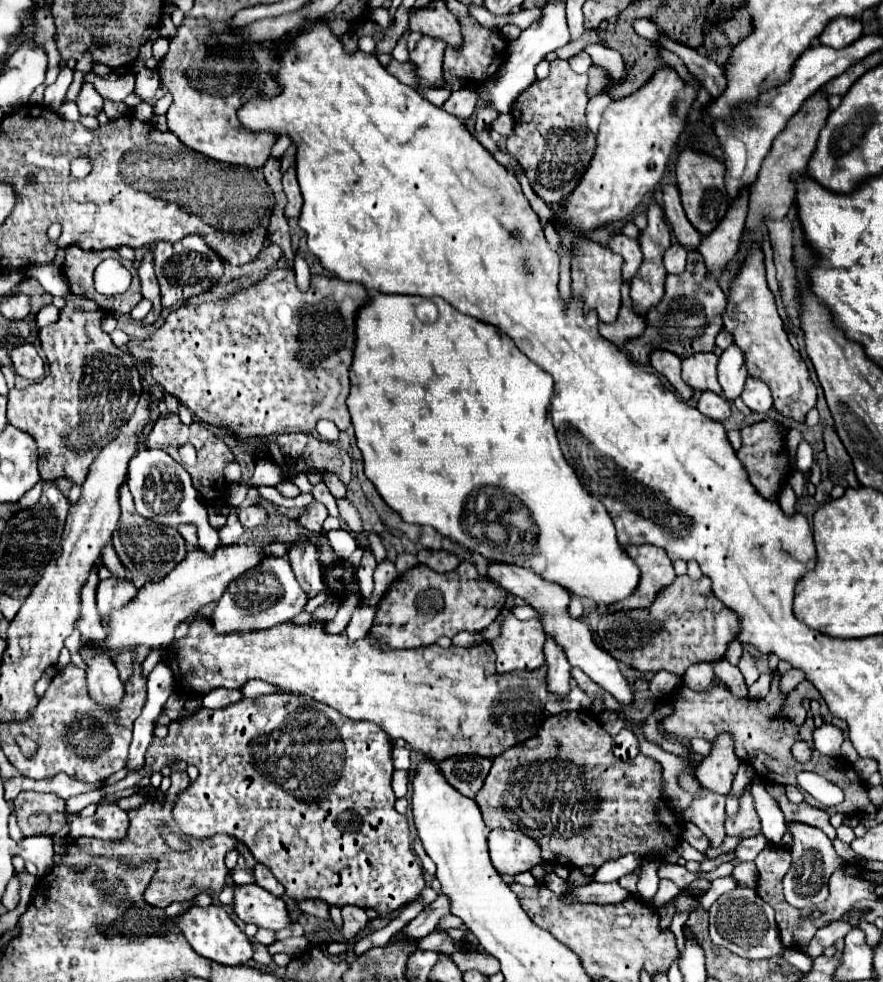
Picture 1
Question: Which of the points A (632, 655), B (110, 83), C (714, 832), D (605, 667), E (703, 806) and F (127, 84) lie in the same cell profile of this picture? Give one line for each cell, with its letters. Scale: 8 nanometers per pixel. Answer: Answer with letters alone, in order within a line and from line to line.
A
B F
C E
D

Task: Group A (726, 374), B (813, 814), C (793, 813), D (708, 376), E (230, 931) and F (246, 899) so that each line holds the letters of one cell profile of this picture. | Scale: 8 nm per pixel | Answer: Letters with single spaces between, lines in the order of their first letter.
A
B C
D
E
F

